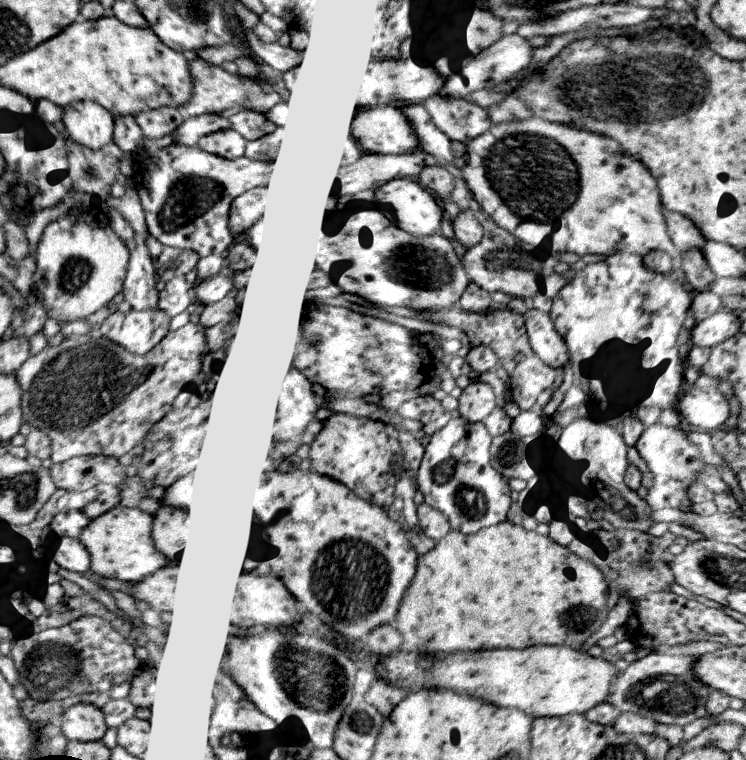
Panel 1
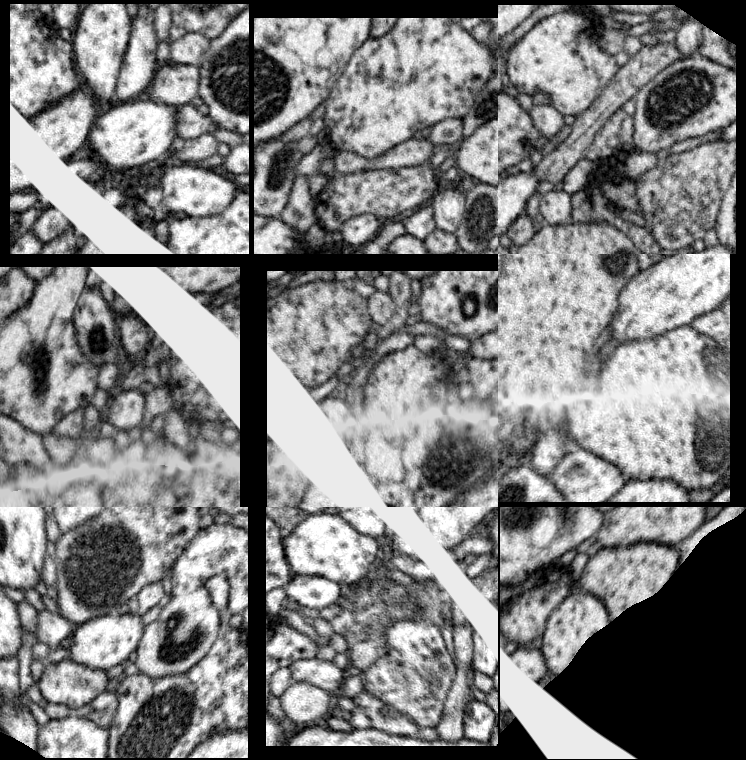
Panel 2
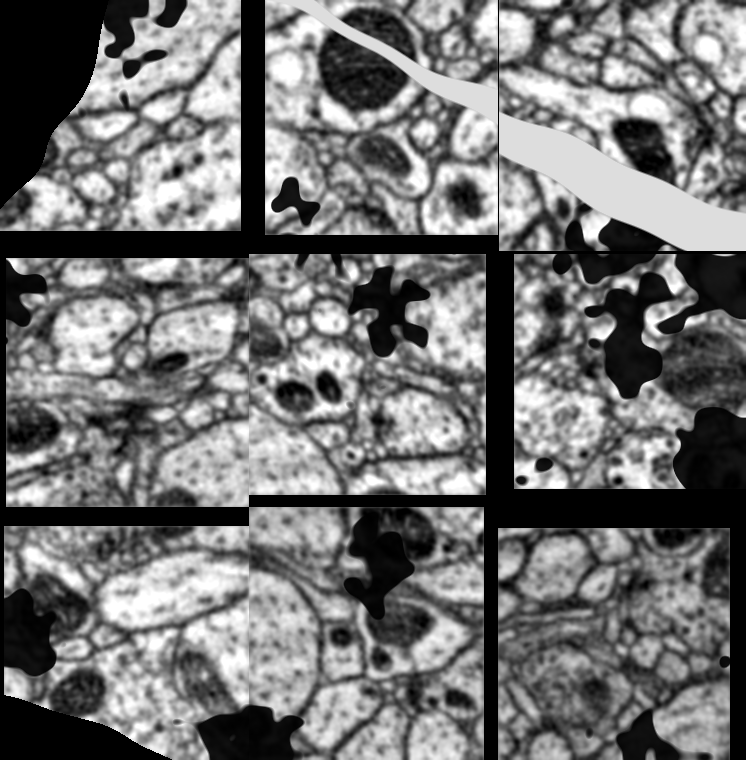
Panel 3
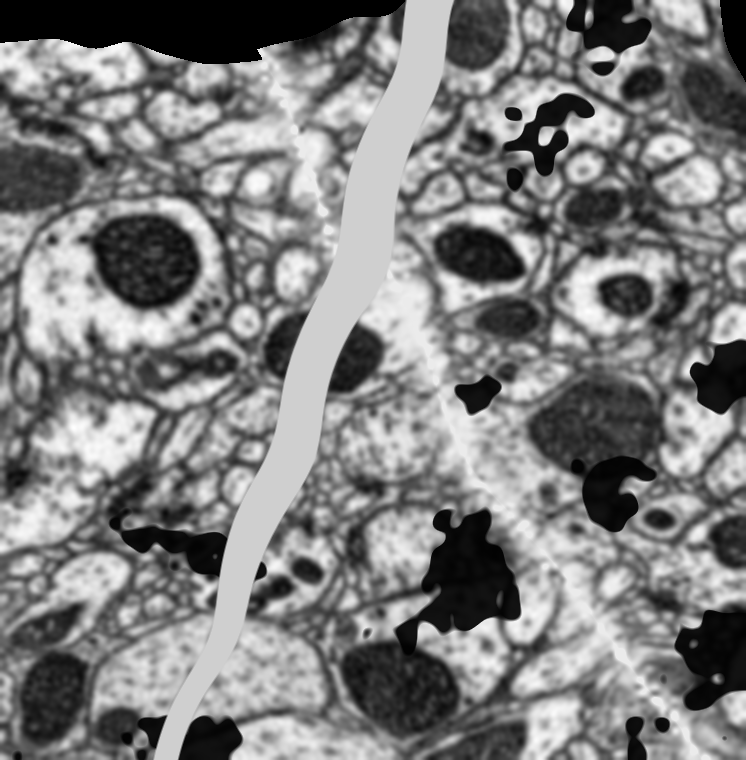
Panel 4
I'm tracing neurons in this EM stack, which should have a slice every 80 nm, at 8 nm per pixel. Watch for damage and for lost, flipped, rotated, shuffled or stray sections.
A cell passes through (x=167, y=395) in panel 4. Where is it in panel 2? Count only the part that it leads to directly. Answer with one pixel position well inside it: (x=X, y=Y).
(x=269, y=191)

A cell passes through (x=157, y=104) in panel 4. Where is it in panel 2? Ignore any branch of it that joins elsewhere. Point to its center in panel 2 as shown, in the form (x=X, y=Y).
(x=99, y=43)

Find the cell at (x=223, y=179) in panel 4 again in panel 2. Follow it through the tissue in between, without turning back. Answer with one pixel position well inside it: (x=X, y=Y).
(x=175, y=87)

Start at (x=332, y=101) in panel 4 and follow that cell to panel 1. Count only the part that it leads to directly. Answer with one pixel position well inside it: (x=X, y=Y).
(x=214, y=88)

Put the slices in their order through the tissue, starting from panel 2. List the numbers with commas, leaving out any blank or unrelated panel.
2, 3, 1, 4

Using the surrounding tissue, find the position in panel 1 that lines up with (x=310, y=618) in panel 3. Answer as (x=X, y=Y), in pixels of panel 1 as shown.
(x=395, y=715)

